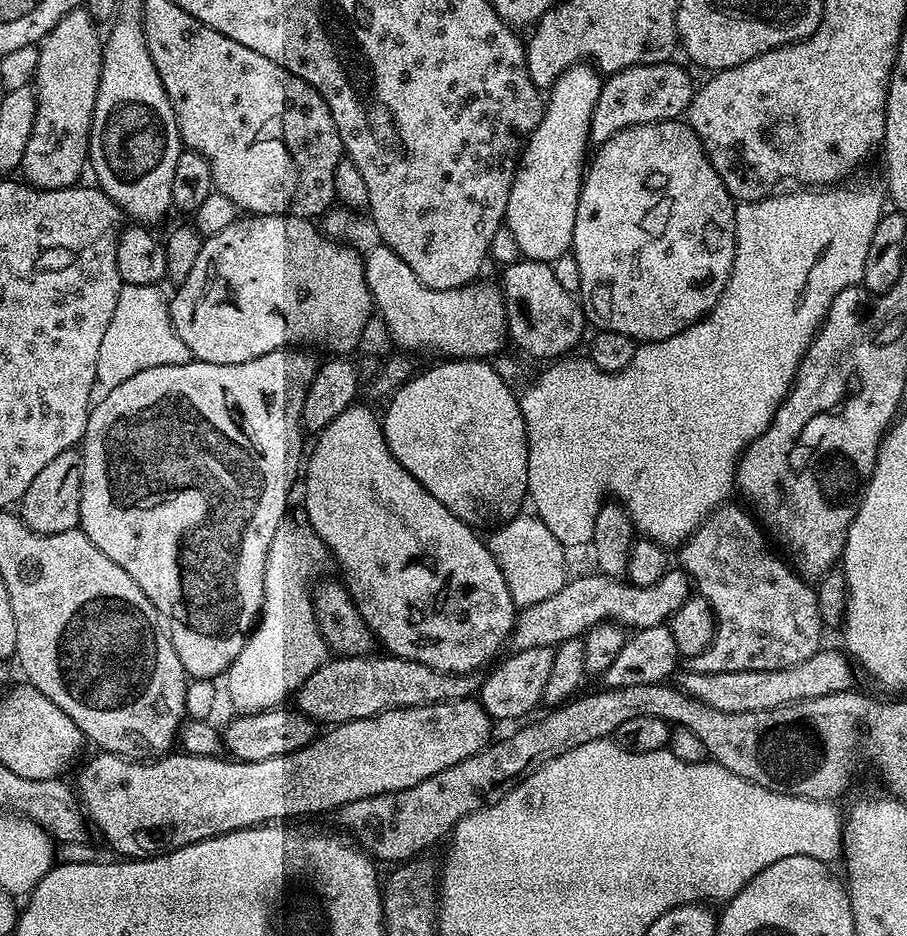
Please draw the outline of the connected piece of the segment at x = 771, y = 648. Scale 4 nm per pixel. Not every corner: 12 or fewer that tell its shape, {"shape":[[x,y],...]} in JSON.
{"shape":[[747,511],[678,548],[710,602],[703,663],[782,670],[822,648],[815,587]]}

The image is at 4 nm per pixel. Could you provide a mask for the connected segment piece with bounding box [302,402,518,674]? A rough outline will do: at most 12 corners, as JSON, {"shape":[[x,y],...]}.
{"shape":[[360,402],[315,437],[312,531],[383,651],[476,674],[518,615],[487,543]]}

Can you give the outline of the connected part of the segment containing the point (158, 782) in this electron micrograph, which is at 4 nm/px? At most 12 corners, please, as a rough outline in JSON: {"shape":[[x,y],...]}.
{"shape":[[475,699],[262,762],[101,751],[74,792],[120,858],[401,792],[483,752]]}

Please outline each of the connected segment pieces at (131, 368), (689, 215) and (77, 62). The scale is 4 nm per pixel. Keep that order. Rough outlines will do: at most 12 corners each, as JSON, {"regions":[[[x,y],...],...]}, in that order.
{"regions":[[[124,284],[98,346],[107,390],[193,359],[155,284]],[[683,119],[599,145],[571,256],[593,329],[674,338],[737,201]],[[74,8],[38,45],[33,188],[86,172],[104,57]]]}

